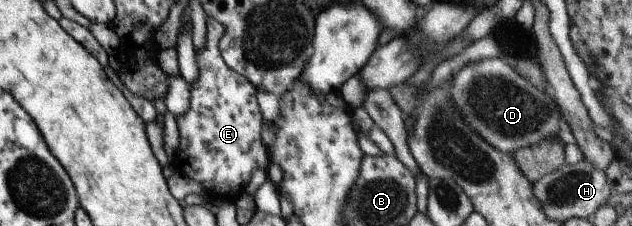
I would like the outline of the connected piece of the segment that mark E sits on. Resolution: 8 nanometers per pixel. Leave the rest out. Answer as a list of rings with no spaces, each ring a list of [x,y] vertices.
[[[207,18],[207,44],[203,51],[195,51],[199,65],[199,78],[190,85],[191,104],[184,115],[177,117],[179,148],[173,160],[173,168],[179,174],[194,180],[207,193],[207,198],[231,196],[236,198],[248,189],[252,174],[271,165],[268,150],[263,146],[261,131],[264,120],[259,110],[257,89],[239,73],[233,72],[223,60],[219,41],[224,35],[224,26]]]

